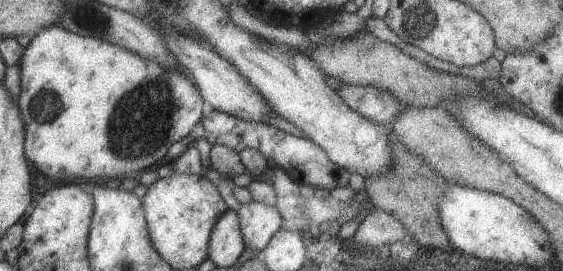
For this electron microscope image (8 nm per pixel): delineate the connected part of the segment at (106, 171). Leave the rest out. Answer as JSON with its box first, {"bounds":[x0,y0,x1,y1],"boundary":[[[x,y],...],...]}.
{"bounds":[17,24,205,184],"boundary":[[[59,24],[41,29],[31,39],[30,44],[24,49],[19,65],[22,91],[17,103],[25,130],[27,130],[25,133],[25,156],[31,164],[37,166],[41,174],[45,174],[49,180],[53,180],[58,184],[73,182],[73,180],[91,180],[91,178],[111,180],[121,176],[121,174],[127,174],[127,172],[155,169],[165,161],[165,154],[167,154],[169,147],[174,142],[185,138],[191,132],[193,126],[202,120],[202,108],[205,100],[192,78],[187,74],[167,69],[154,60],[146,59],[137,53],[129,52],[129,49],[99,40],[97,37],[84,37],[69,32]]]}

